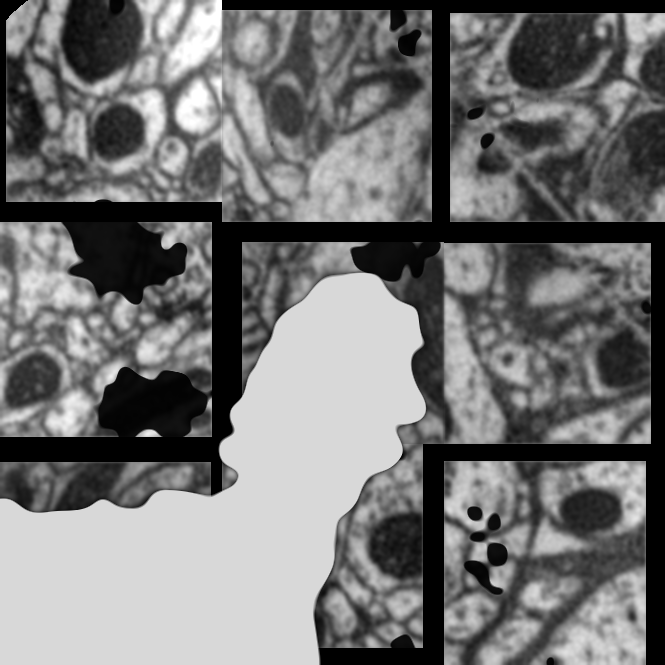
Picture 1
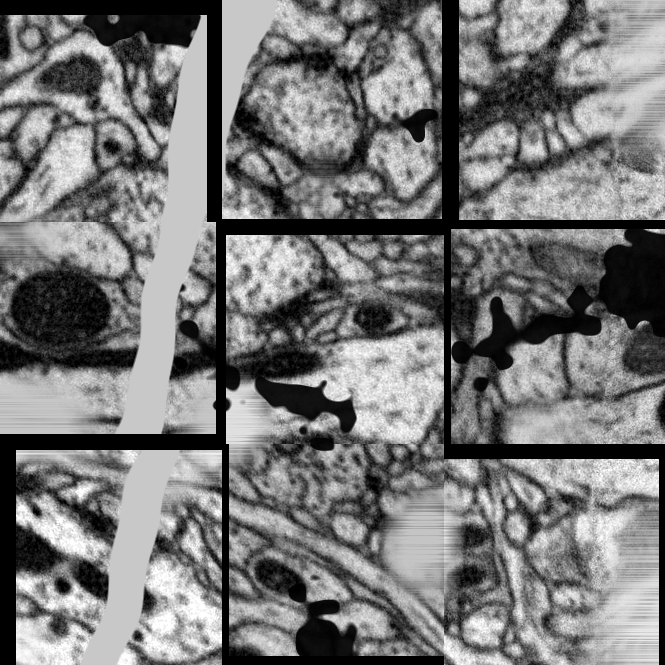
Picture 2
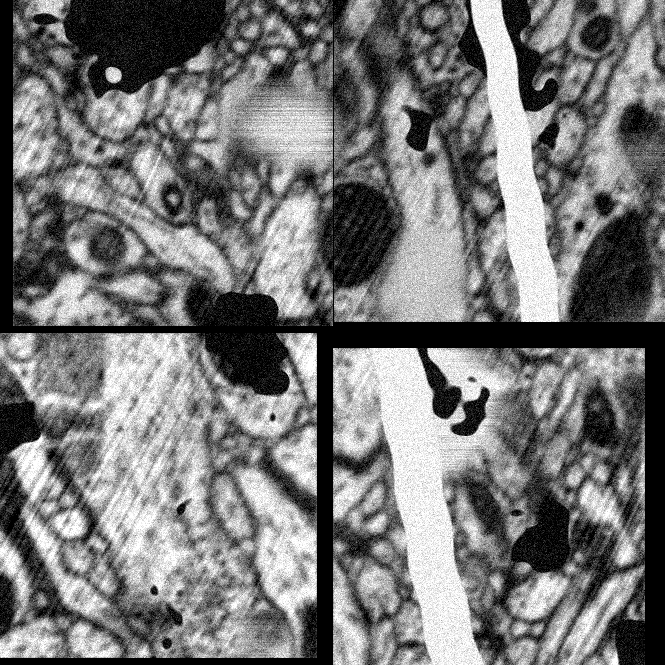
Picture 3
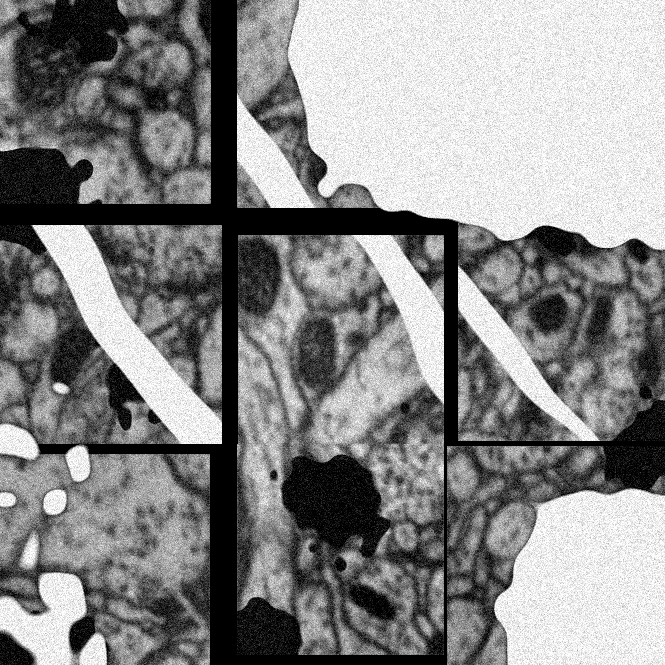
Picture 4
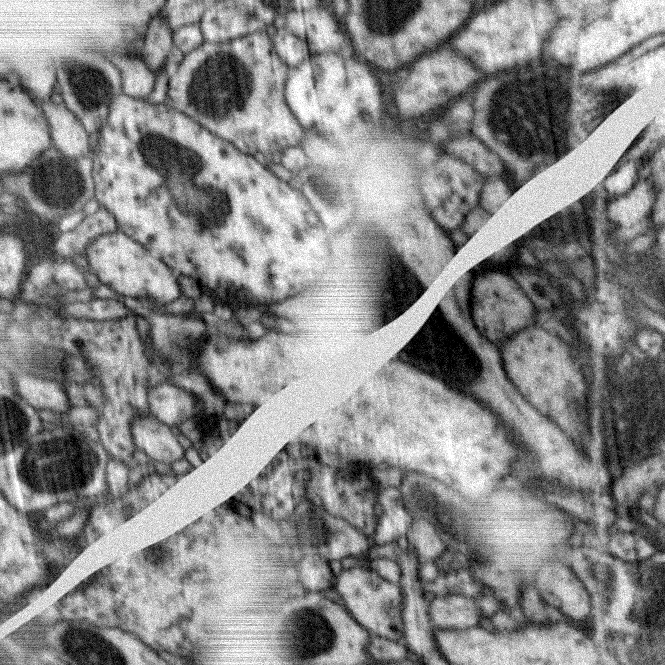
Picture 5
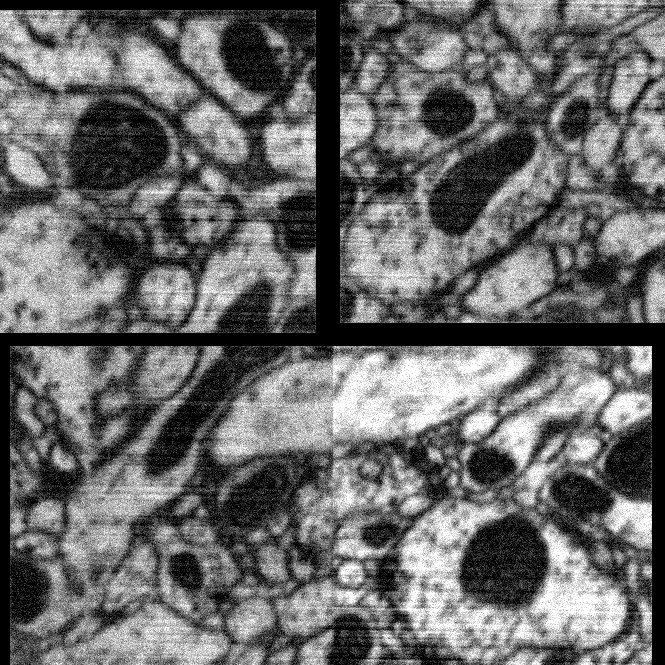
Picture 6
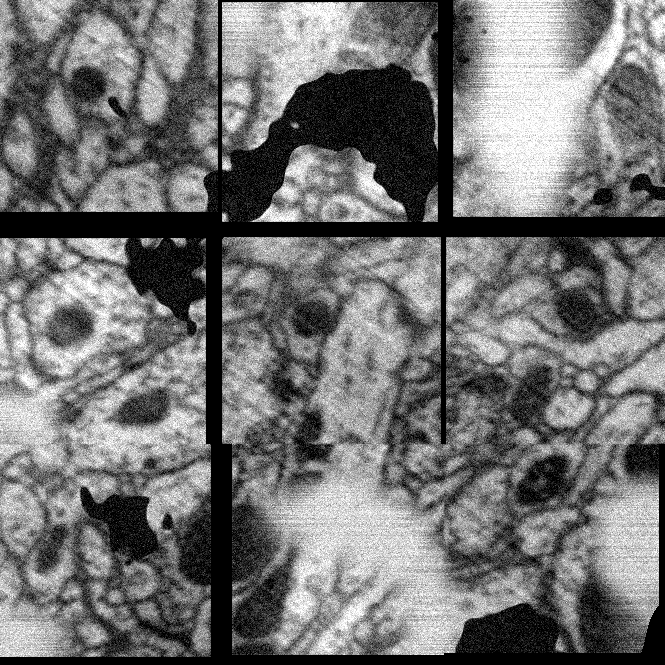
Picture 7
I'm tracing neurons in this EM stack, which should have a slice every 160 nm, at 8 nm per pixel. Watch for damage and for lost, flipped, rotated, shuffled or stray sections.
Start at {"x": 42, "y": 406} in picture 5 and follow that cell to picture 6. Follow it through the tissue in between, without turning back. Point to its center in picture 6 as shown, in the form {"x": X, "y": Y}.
{"x": 631, "y": 407}

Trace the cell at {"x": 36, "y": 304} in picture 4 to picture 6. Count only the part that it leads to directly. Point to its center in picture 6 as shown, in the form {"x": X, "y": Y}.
{"x": 322, "y": 603}

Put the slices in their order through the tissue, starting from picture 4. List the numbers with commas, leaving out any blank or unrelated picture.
4, 6, 5, 1, 7, 2, 3

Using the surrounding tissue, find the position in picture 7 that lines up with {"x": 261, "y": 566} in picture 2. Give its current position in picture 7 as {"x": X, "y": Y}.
{"x": 505, "y": 502}

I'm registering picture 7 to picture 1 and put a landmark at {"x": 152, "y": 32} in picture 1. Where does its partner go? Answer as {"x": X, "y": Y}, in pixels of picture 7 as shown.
{"x": 658, "y": 436}

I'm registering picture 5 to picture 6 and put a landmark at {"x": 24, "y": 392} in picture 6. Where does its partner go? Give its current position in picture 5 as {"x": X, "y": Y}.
{"x": 660, "y": 393}

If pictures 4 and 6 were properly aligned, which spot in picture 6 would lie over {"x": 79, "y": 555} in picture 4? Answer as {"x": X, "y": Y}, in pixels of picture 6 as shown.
{"x": 30, "y": 364}

